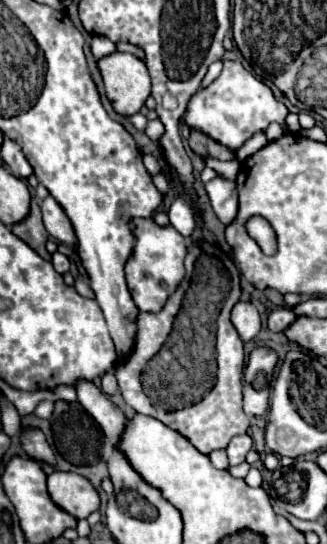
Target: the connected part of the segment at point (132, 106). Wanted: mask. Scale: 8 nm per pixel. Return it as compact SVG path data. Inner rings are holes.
M114 52L98 62L106 98L124 116L136 114L150 96L150 76L146 64L132 54Z

